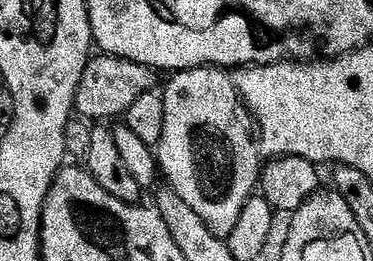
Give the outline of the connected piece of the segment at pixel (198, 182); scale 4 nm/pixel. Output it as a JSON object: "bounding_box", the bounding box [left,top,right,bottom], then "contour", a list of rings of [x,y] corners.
{"bounding_box":[158,68,261,240],"contour":[[[190,68],[181,72],[183,102],[193,112],[193,126],[179,134],[179,146],[171,146],[171,168],[167,168],[165,162],[158,162],[158,171],[166,187],[175,192],[177,198],[181,198],[181,202],[186,202],[189,210],[195,211],[197,218],[201,218],[201,222],[209,226],[211,233],[222,240],[233,234],[233,226],[237,226],[241,210],[245,210],[251,197],[256,195],[261,173],[260,145],[253,135],[252,125],[251,128],[247,125],[249,116],[239,95],[236,81],[231,81],[227,76],[230,75],[222,68]]]}

